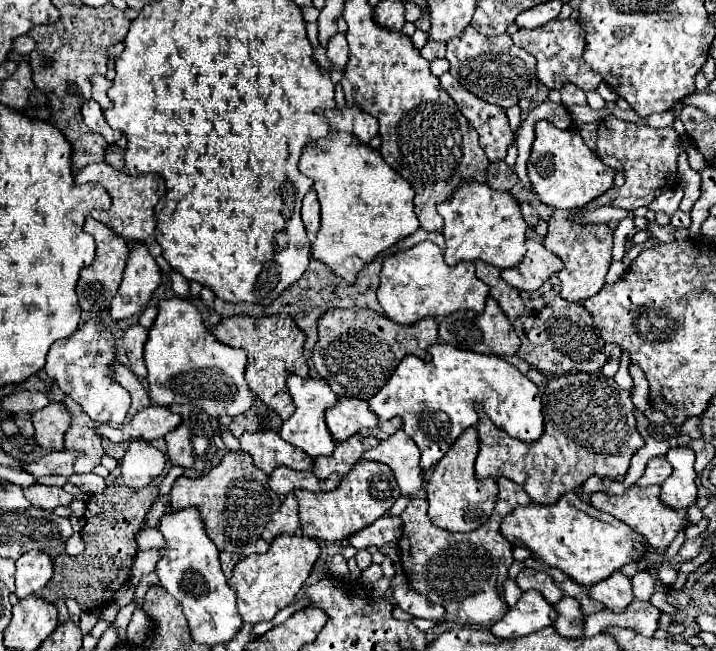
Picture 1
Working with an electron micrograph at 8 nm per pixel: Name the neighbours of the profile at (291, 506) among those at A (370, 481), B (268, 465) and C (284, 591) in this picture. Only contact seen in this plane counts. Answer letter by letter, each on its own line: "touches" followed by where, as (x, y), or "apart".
A: touches (298, 510)
B: apart
C: touches (283, 533)

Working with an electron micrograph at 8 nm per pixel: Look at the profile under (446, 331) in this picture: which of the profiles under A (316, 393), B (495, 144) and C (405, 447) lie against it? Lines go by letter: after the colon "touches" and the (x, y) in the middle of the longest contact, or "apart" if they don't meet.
A: apart
B: apart
C: apart

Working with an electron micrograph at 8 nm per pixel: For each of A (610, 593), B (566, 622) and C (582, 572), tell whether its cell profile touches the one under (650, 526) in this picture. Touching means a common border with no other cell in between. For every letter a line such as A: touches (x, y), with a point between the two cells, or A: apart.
A: apart
B: apart
C: touches (621, 521)

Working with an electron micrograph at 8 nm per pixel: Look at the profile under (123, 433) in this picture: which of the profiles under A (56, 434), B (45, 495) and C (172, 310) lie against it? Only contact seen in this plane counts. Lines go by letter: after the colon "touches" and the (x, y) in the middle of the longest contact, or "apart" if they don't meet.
A: apart
B: apart
C: touches (161, 405)

